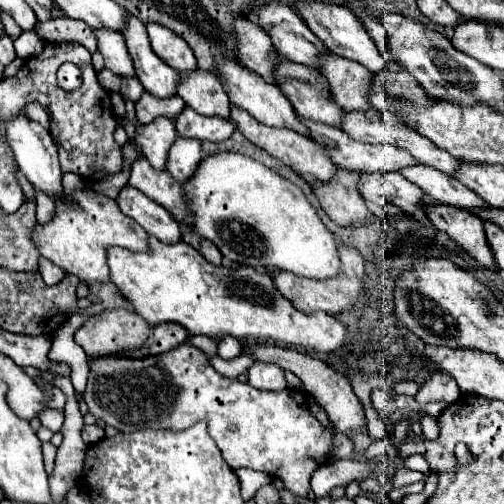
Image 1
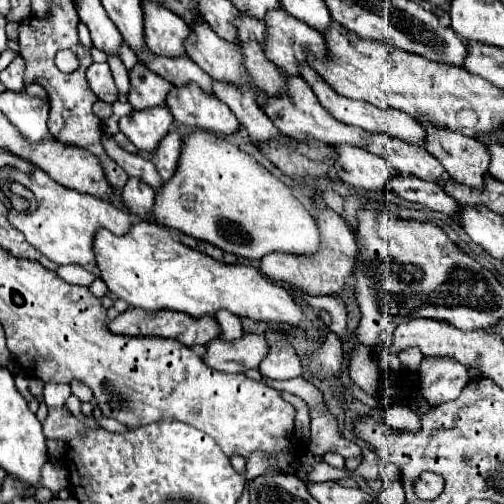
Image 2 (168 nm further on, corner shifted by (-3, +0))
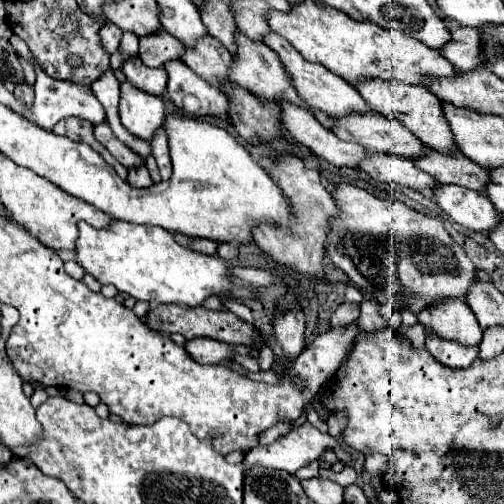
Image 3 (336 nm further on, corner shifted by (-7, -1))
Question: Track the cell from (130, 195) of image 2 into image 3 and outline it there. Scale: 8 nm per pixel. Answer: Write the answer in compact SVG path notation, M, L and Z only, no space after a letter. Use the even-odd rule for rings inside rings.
M146 165L128 169L128 183L130 183L132 187L138 187L138 189L142 189L142 187L150 187L150 185L152 185L152 179L150 179L150 175L148 175Z

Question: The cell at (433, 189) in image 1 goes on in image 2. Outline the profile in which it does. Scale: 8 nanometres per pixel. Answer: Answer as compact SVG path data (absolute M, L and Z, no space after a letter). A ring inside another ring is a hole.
M372 134L372 154L384 158L400 174L416 176L426 182L448 182L450 176L442 164L422 146L412 146L400 142L398 138L388 138L386 134Z

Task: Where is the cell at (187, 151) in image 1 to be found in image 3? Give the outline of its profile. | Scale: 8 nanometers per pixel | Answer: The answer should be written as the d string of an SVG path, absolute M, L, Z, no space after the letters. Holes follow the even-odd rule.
M158 129L152 139L152 155L158 163L158 169L160 169L160 175L162 179L170 179L172 177L172 163L170 163L170 149L168 149L168 137L166 137L166 131L164 129Z

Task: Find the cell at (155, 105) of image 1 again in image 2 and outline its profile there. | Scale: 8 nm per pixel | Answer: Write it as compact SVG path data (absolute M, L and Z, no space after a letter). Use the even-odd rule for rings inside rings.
M136 64L130 70L128 102L132 104L134 110L148 110L148 108L164 106L170 90L172 90L172 84L160 78L156 72L148 70L146 66Z

